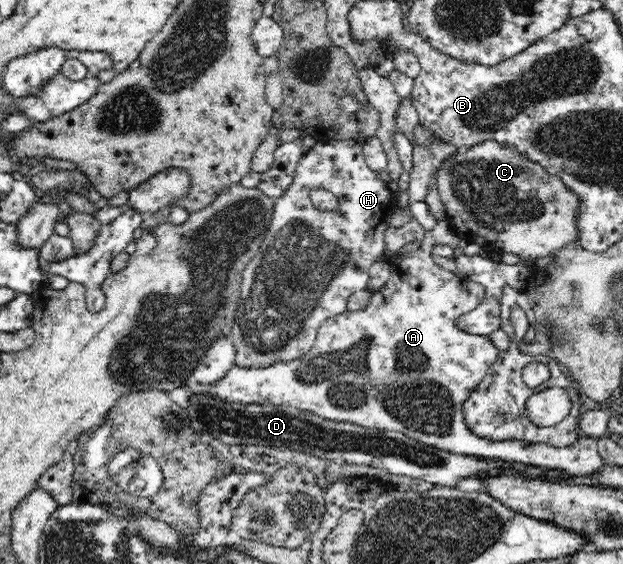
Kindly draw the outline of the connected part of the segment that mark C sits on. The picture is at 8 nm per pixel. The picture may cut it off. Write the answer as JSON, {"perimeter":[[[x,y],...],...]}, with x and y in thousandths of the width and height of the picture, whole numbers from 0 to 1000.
{"perimeter":[[[775,250],[738,266],[700,300],[701,335],[716,367],[716,388],[740,422],[772,438],[791,434],[846,465],[878,456],[894,441],[928,427],[928,374],[933,349],[862,285],[839,278],[825,257]]]}

